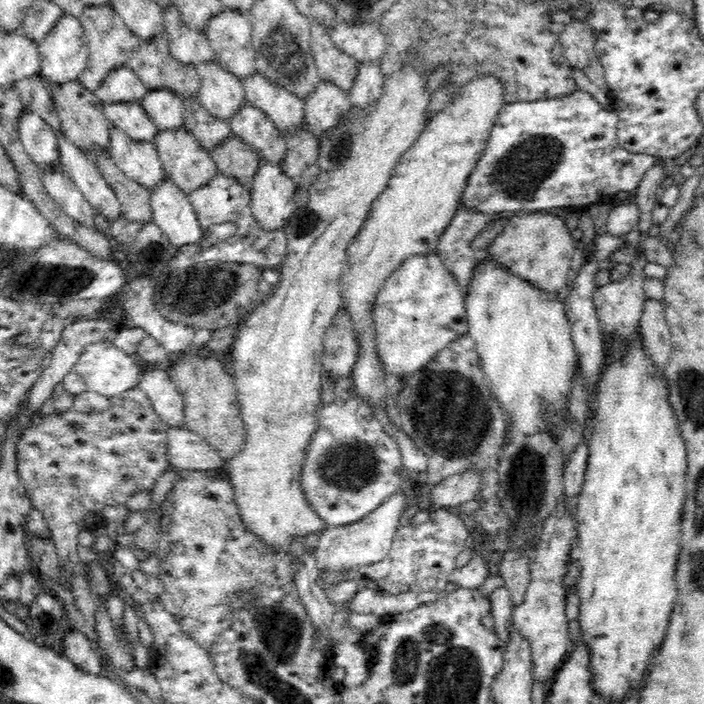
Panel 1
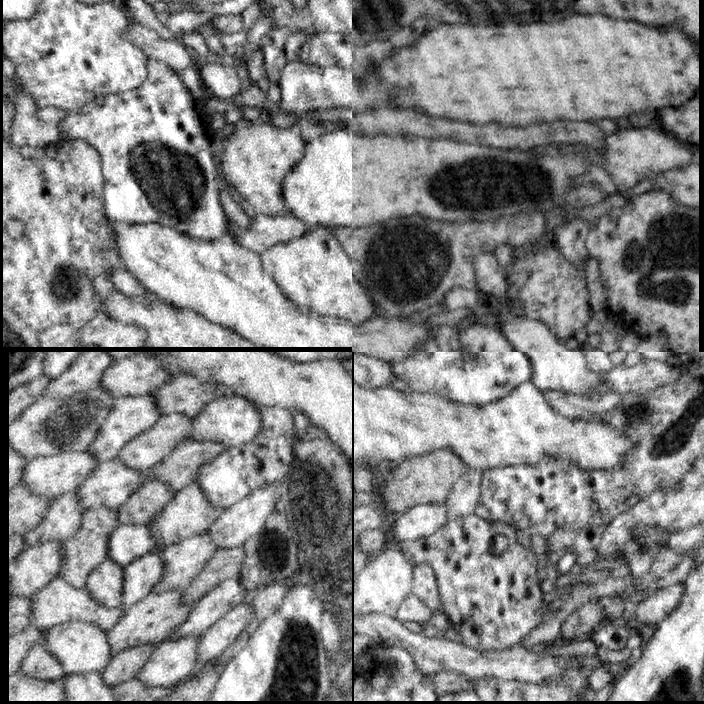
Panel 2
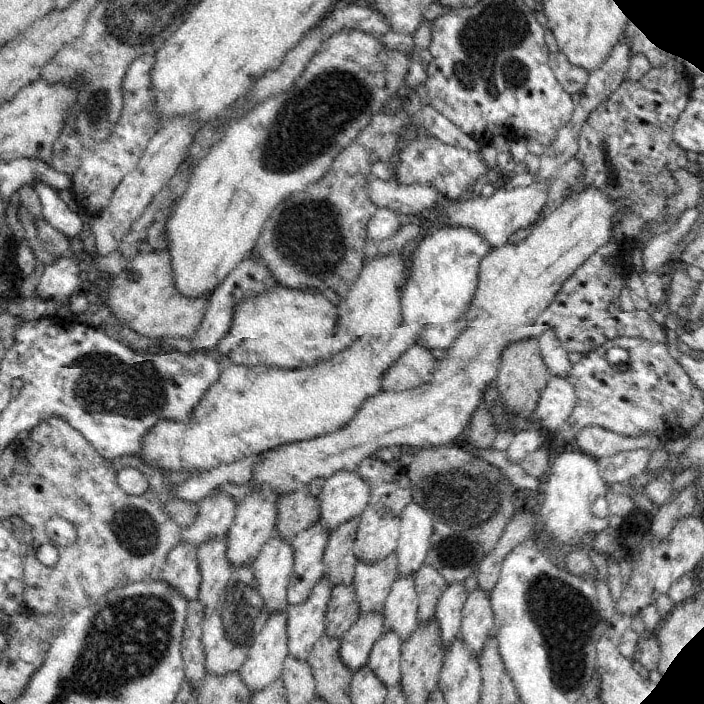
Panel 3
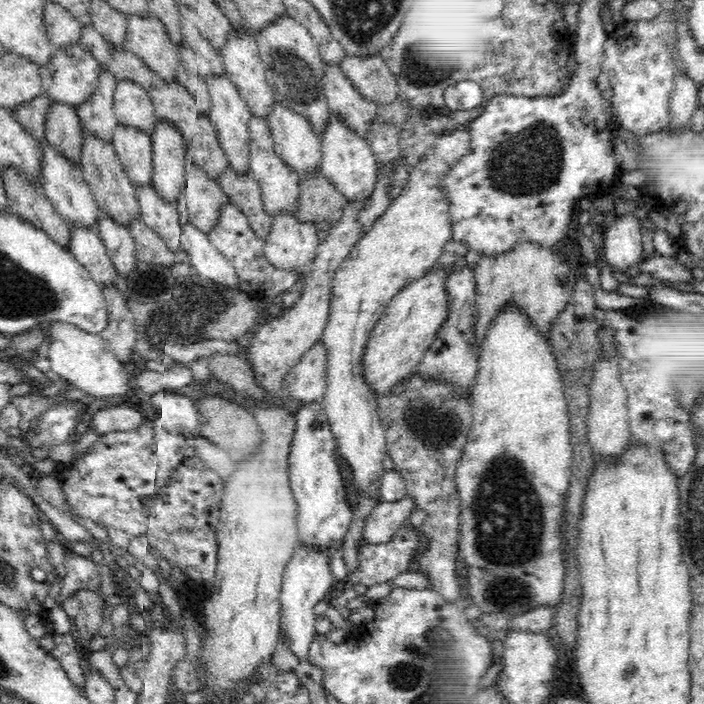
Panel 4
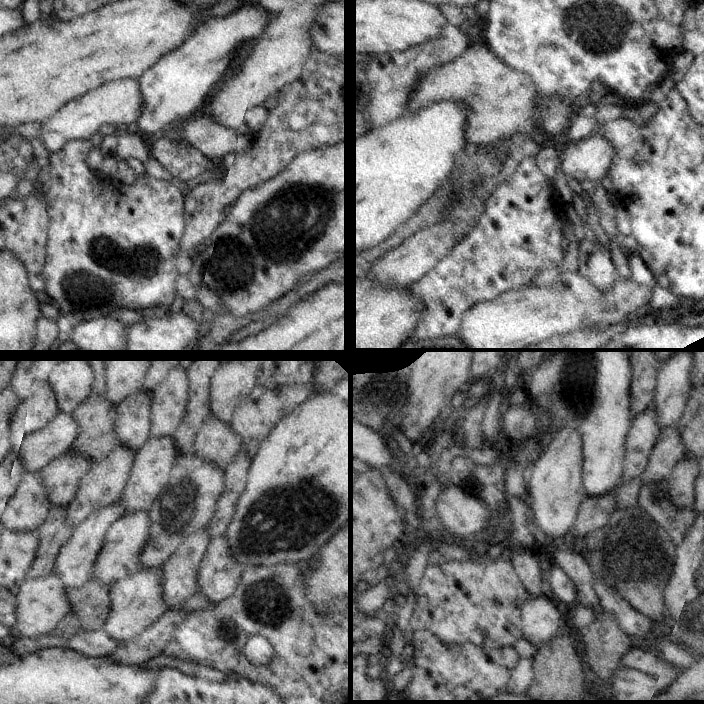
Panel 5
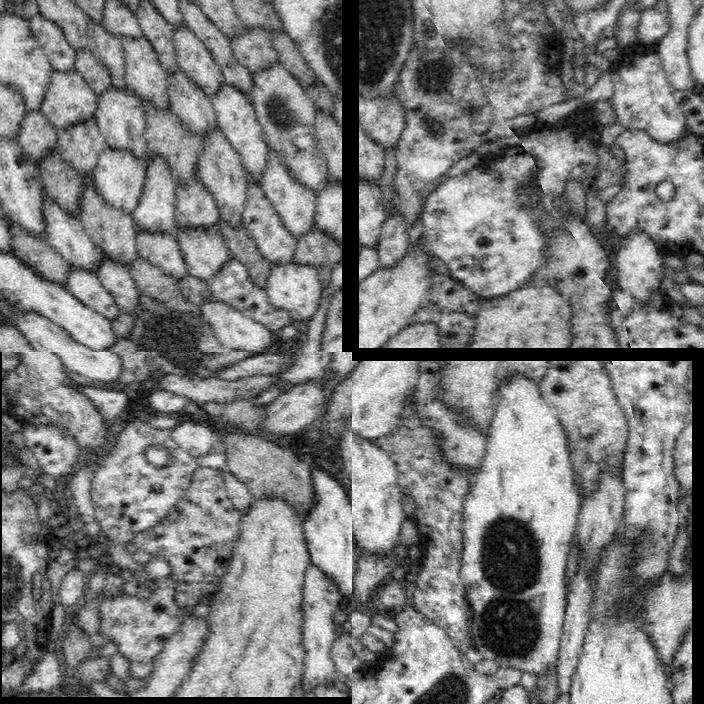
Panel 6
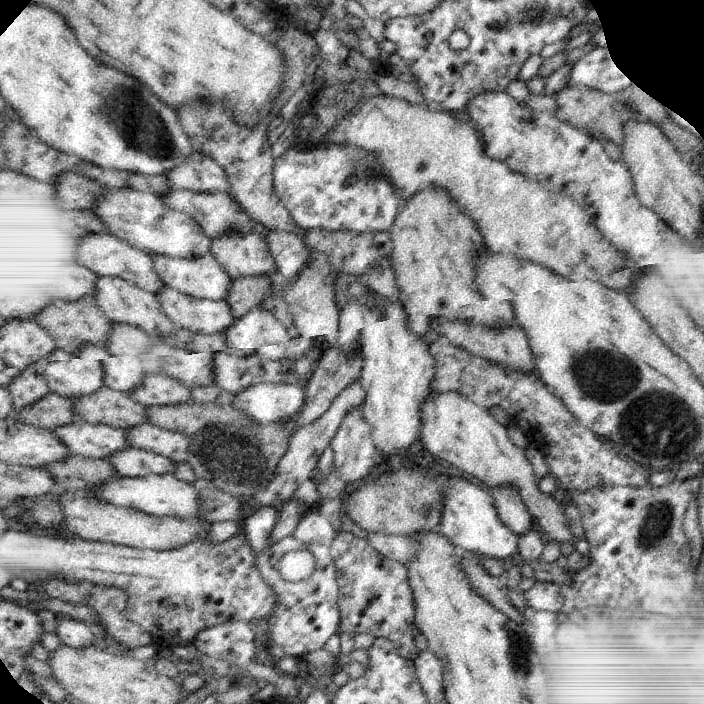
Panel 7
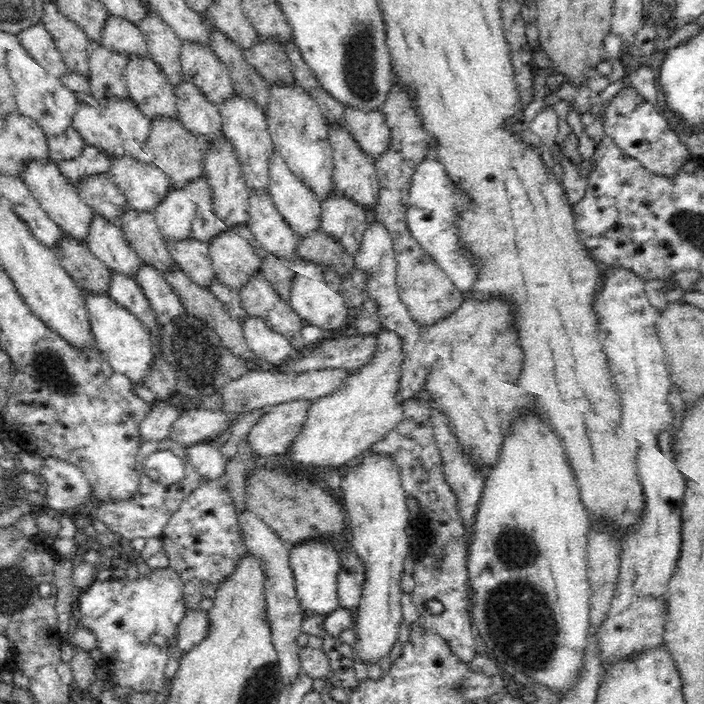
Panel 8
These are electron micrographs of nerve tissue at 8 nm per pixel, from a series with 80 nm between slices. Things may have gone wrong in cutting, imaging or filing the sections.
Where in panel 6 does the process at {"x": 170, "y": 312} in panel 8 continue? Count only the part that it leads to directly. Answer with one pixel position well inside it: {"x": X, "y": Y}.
{"x": 114, "y": 277}

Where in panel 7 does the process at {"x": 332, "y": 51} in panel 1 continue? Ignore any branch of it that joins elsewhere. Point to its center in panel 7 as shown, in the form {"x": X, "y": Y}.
{"x": 215, "y": 213}

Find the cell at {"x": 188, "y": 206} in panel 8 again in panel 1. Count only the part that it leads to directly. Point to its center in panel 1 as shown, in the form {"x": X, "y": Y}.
{"x": 166, "y": 108}

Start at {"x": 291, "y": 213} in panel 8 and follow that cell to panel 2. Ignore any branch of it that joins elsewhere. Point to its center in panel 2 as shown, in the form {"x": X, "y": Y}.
{"x": 130, "y": 415}

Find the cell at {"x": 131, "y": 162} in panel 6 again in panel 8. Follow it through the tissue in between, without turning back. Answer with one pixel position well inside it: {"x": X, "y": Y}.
{"x": 145, "y": 185}

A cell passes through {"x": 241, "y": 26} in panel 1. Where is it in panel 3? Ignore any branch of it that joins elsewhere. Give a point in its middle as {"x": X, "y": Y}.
{"x": 263, "y": 663}

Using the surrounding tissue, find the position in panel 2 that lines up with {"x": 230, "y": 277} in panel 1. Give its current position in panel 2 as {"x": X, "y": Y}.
{"x": 297, "y": 467}

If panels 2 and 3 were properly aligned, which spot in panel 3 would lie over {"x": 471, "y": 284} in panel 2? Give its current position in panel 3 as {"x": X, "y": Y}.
{"x": 370, "y": 214}

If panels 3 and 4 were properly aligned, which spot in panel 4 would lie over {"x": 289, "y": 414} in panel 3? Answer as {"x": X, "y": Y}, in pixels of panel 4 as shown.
{"x": 385, "y": 247}

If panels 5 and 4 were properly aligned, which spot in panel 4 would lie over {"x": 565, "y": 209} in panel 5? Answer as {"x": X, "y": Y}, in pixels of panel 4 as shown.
{"x": 652, "y": 309}

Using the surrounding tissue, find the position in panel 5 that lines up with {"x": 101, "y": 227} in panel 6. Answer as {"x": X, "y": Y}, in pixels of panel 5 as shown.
{"x": 691, "y": 428}

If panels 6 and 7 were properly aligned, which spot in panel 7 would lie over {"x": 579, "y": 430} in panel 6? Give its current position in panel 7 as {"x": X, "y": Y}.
{"x": 540, "y": 240}

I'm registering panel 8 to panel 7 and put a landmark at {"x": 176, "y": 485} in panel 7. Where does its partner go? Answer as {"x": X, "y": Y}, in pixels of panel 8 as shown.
{"x": 134, "y": 325}

